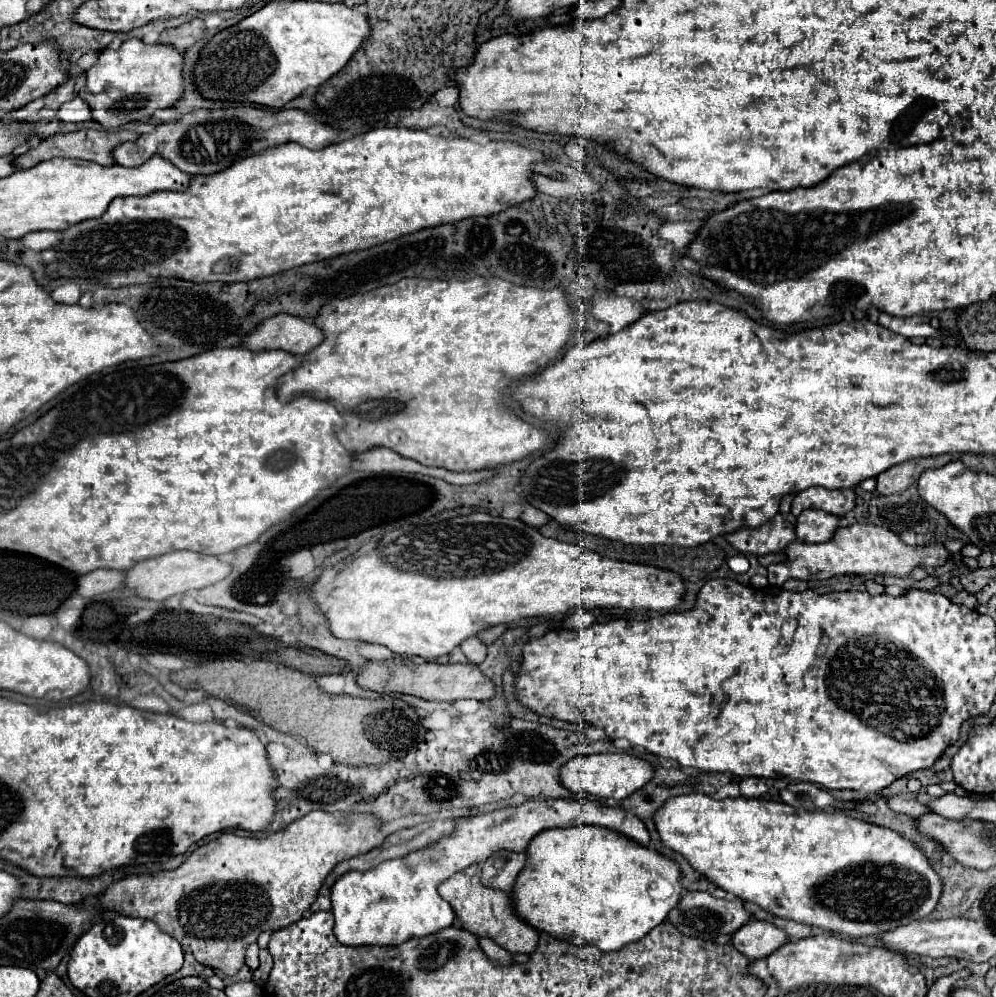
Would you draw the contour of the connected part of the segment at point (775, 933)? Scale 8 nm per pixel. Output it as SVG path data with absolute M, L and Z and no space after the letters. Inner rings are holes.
M751 919L745 927L739 927L731 935L731 945L739 949L747 959L761 959L771 955L787 941L787 933L769 921Z

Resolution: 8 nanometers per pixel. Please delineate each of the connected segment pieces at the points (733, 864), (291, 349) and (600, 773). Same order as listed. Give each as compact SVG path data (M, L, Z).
M691 793L691 795L679 795L679 797L671 797L669 801L665 801L653 815L655 827L659 831L661 843L669 849L673 849L675 853L683 855L687 859L687 863L703 877L707 877L711 883L715 883L717 887L721 887L727 893L737 895L743 901L749 903L757 903L761 909L783 917L783 919L793 919L797 923L805 923L805 925L813 925L813 927L821 927L825 931L831 933L839 933L843 937L867 937L867 935L881 935L885 931L891 931L899 925L907 925L915 919L923 919L927 917L935 905L937 899L941 897L941 889L943 883L939 879L939 875L931 869L925 853L921 849L917 849L913 843L909 843L907 839L903 839L899 833L885 829L885 827L877 827L853 817L847 817L845 813L825 813L825 811L805 811L805 809L793 809L785 803L775 803L775 801L763 801L763 799L745 799L745 797L727 797L727 799L713 799L709 795L699 795L699 793Z
M281 313L275 315L273 319L265 319L261 327L245 335L241 347L249 351L281 349L293 355L305 355L307 351L317 347L321 339L323 339L321 329L317 329L313 323L301 317Z
M605 753L605 755L585 755L571 759L561 769L561 785L575 793L589 793L595 797L613 797L615 801L621 801L629 797L631 793L639 791L649 779L653 777L653 767L633 755L627 753Z

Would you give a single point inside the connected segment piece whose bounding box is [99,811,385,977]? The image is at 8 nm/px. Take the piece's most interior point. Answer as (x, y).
(229, 890)

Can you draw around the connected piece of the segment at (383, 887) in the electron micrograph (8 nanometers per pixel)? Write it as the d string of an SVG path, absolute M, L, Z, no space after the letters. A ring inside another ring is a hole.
M529 799L517 807L501 807L495 811L473 811L471 815L463 815L455 819L455 827L451 835L443 835L439 841L425 845L423 849L409 853L401 859L389 859L379 863L377 867L369 871L347 871L341 875L335 885L331 887L331 903L333 903L333 915L335 915L335 937L349 947L361 947L361 945L401 945L411 937L425 937L429 933L437 933L439 929L445 929L453 925L455 913L451 905L437 893L439 883L449 879L453 873L471 867L473 863L485 863L493 853L497 851L525 851L529 841L553 827L575 827L575 825L599 825L613 831L619 831L621 835L627 835L629 839L637 841L639 845L649 845L649 833L639 817L633 813L621 809L621 807L603 807L597 801L591 799Z

